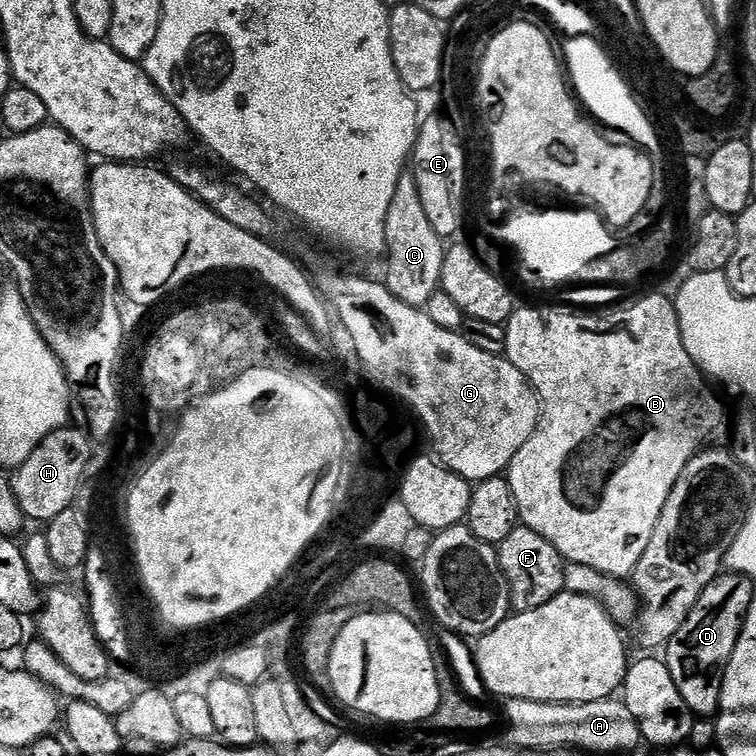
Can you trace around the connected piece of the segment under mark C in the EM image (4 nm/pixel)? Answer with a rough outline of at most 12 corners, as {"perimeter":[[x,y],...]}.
{"perimeter":[[398,178],[386,210],[390,294],[427,309],[446,240],[418,182]]}

